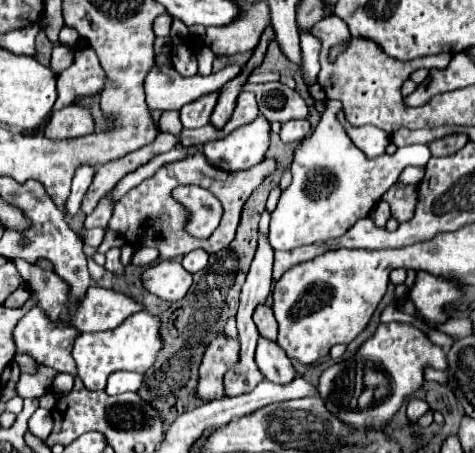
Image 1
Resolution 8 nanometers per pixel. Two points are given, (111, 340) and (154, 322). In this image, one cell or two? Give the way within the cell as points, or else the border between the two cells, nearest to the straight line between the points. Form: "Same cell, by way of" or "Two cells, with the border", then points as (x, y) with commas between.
Same cell, by way of (148, 339)

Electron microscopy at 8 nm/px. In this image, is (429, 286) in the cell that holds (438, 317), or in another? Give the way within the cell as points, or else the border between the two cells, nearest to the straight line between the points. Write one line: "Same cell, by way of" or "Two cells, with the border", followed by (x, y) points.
Same cell, by way of (424, 298)

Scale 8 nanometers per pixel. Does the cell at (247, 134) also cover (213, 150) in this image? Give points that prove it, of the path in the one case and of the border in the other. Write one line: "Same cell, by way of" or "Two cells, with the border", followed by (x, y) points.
Same cell, by way of (230, 144)

